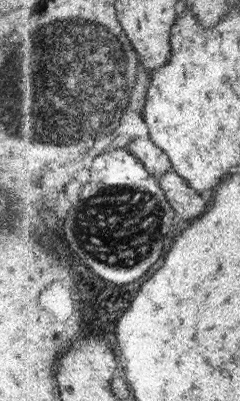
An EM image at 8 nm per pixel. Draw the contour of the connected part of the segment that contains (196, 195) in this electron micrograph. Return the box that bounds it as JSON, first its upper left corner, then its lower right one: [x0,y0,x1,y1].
[160,169,208,220]

